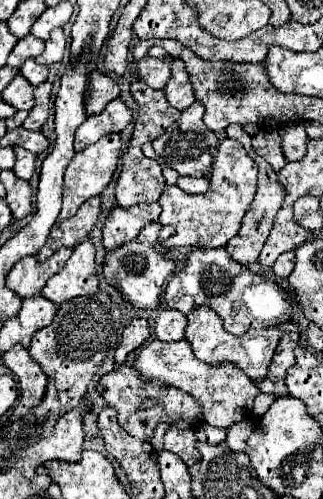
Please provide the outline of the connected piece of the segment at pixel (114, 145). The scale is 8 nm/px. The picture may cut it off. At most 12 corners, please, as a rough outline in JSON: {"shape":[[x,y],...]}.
{"shape":[[119,134],[77,152],[65,170],[63,210],[71,218],[111,182]]}

